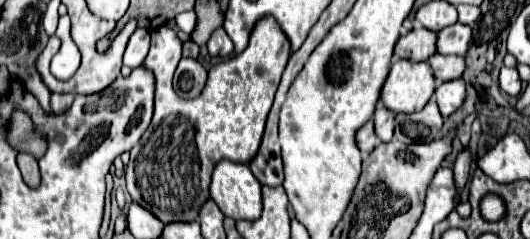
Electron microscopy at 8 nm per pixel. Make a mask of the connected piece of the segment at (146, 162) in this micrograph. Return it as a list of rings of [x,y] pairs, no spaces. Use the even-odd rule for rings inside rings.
[[[261,17],[251,31],[249,45],[243,53],[231,57],[229,61],[217,63],[209,69],[207,85],[195,99],[179,99],[167,79],[167,49],[175,49],[175,33],[165,25],[151,33],[151,49],[143,61],[143,67],[155,75],[155,113],[149,129],[143,133],[141,141],[131,149],[131,161],[127,167],[127,189],[141,207],[149,209],[163,223],[173,221],[195,221],[201,205],[209,199],[211,171],[221,159],[231,159],[235,163],[247,163],[259,149],[265,119],[273,105],[273,95],[277,91],[281,73],[291,55],[289,39],[285,39],[283,29],[273,17]]]

